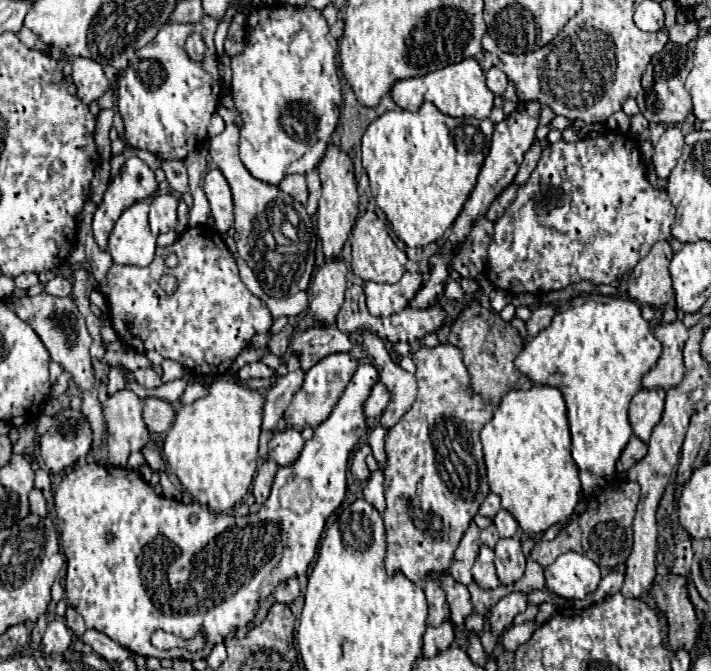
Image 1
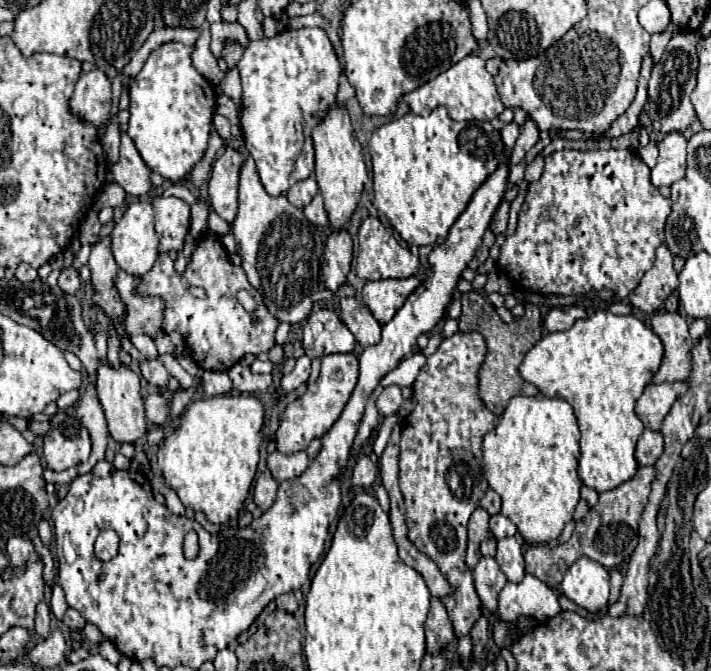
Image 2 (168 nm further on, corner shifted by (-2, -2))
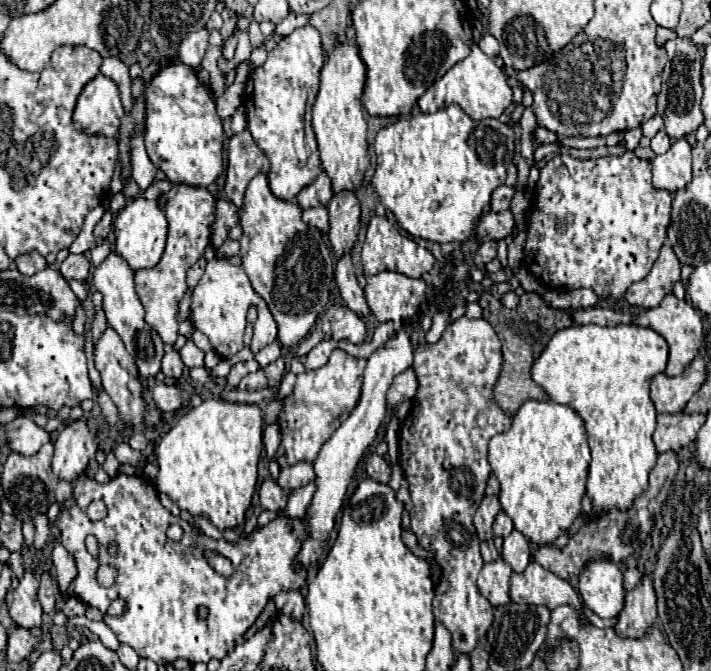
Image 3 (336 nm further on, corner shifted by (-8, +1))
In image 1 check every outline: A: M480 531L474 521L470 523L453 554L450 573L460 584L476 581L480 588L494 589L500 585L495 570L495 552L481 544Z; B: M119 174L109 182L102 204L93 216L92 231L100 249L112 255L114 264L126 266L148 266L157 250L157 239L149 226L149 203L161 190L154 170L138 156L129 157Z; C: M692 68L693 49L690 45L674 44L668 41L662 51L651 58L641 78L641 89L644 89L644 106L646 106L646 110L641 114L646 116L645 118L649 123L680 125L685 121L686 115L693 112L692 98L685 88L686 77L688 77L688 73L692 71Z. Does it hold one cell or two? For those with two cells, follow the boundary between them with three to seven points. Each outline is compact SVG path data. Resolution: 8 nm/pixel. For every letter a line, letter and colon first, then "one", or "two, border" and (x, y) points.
A: two, border (481, 544), (471, 568), (473, 580)
B: two, border (149, 200), (135, 201), (117, 218), (109, 232), (105, 249)
C: one

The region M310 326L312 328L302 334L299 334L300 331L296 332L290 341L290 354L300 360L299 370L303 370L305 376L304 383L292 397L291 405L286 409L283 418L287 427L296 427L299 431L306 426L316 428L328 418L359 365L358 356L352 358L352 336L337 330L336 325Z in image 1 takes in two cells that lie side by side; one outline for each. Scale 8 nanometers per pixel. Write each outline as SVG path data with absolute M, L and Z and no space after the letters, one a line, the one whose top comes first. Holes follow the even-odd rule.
M336 325L310 326L312 328L308 328L302 334L299 334L300 331L296 332L290 341L290 354L294 354L300 360L299 370L308 372L312 366L330 354L352 352L352 336L337 330Z
M352 352L330 354L305 372L304 383L292 397L283 417L287 427L296 427L299 431L306 426L316 428L328 418L358 368L358 356L352 358L352 355Z

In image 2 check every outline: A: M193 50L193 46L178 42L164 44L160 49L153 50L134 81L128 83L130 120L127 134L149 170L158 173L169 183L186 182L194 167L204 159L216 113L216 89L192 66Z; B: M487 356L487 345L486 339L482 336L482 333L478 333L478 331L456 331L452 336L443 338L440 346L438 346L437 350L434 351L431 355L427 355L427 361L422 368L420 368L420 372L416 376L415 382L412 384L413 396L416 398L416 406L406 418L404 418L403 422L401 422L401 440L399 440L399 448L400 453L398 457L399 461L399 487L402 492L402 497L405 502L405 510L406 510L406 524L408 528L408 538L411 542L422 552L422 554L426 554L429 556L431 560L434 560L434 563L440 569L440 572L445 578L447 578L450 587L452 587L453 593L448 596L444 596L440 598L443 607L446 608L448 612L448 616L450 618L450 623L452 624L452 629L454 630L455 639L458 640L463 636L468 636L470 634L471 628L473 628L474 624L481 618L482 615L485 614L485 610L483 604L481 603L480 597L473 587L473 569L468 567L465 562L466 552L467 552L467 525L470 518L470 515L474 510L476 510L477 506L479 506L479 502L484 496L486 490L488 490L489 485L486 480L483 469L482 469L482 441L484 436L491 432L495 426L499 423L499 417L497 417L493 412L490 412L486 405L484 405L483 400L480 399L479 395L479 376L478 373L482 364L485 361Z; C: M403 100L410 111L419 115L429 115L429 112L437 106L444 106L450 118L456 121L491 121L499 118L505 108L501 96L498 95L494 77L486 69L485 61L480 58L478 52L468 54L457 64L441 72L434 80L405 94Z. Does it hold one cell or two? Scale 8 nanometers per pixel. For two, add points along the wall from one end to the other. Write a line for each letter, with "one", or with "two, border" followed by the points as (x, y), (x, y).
A: one
B: one
C: one

